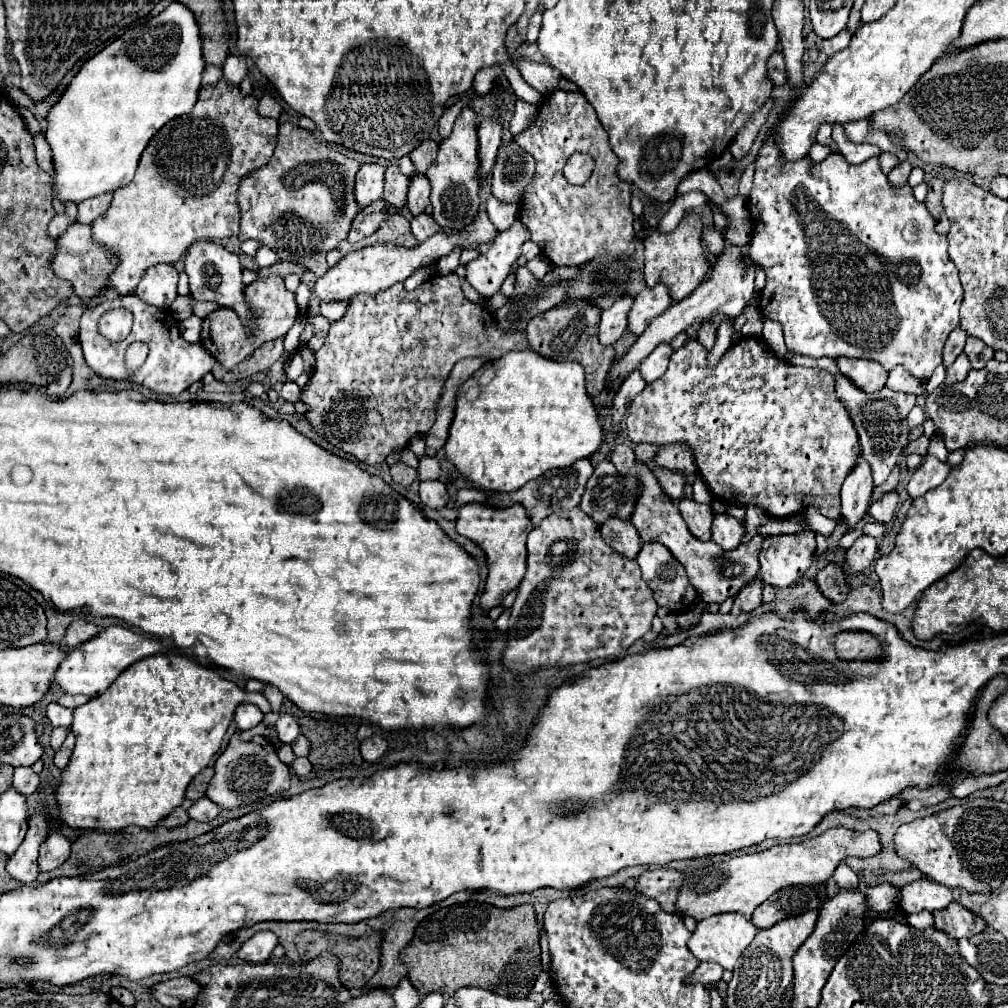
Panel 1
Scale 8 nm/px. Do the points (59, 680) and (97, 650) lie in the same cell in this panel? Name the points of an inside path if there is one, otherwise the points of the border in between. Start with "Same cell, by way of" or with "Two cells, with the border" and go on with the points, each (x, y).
Same cell, by way of (92, 671)

